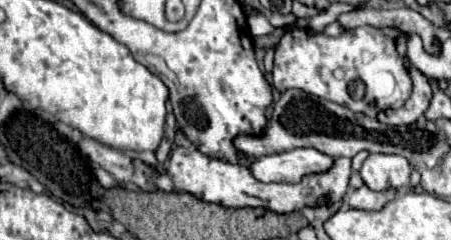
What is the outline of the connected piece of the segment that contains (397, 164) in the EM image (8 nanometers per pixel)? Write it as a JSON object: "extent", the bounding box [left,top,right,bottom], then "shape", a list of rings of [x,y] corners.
{"extent":[359,154,411,192],"shape":[[[369,154],[359,170],[363,182],[373,190],[397,188],[403,192],[409,184],[411,166],[397,154]]]}

